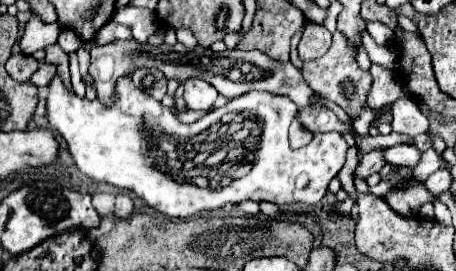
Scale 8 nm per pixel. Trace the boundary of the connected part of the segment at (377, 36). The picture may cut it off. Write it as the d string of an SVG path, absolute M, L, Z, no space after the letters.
M366 21L366 29L376 43L380 45L387 44L389 39L393 38L393 32L380 22Z

